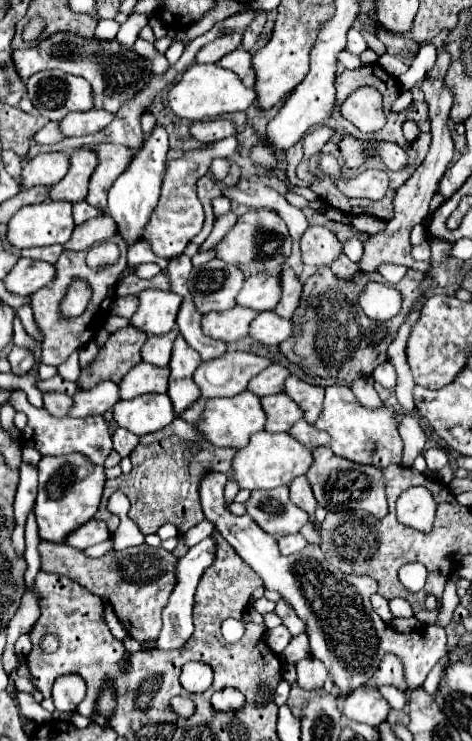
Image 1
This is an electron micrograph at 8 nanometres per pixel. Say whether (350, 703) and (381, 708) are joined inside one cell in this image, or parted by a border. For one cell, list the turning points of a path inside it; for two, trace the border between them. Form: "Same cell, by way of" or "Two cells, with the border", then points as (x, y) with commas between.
Same cell, by way of (375, 710)

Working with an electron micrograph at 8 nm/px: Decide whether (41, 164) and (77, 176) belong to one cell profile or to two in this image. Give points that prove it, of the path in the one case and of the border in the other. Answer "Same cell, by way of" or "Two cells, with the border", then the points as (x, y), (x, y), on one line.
Two cells, with the border (50, 187), (57, 184), (57, 182), (60, 182), (67, 175), (67, 172), (69, 171), (69, 152)

